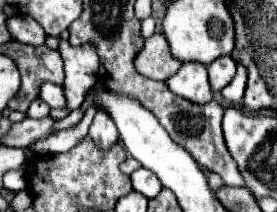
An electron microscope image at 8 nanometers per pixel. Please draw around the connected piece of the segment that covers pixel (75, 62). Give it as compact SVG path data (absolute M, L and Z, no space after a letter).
M59 40L59 52L65 60L65 108L52 109L50 116L62 119L75 108L81 106L85 92L97 82L99 56L95 54L95 44L71 46L67 40Z

